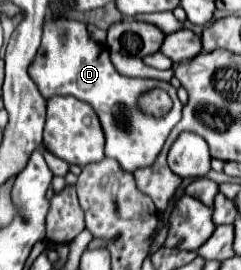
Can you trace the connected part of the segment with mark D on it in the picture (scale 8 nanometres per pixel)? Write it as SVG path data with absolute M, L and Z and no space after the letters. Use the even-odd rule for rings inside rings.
M48 19L44 23L38 55L30 65L28 73L32 75L42 97L48 99L54 95L72 95L88 103L102 123L102 131L106 137L106 157L116 159L120 167L130 173L134 173L138 167L148 167L154 163L168 133L180 121L182 103L176 95L176 89L168 81L134 79L120 75L110 63L106 47L92 41L86 25L80 21ZM152 89L164 89L172 97L172 109L160 119L152 115L136 115L136 101Z

